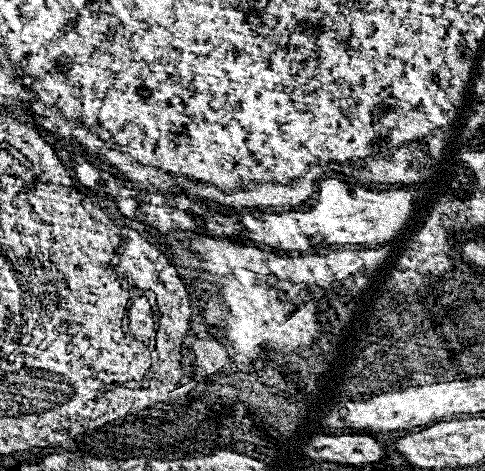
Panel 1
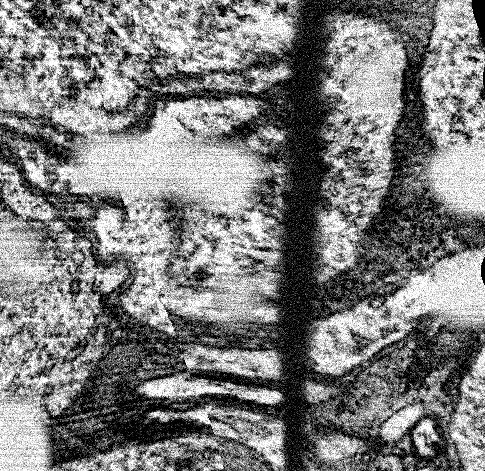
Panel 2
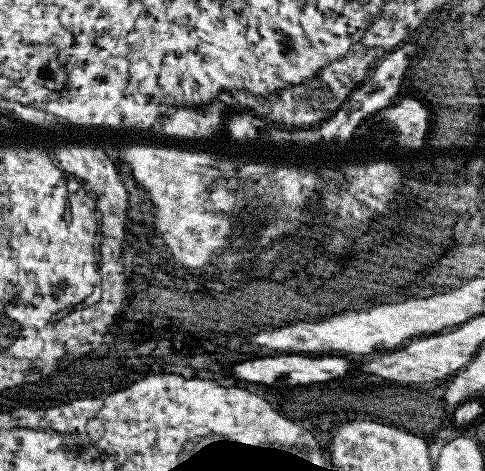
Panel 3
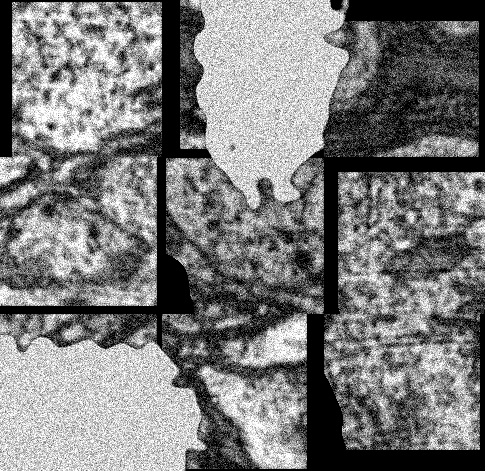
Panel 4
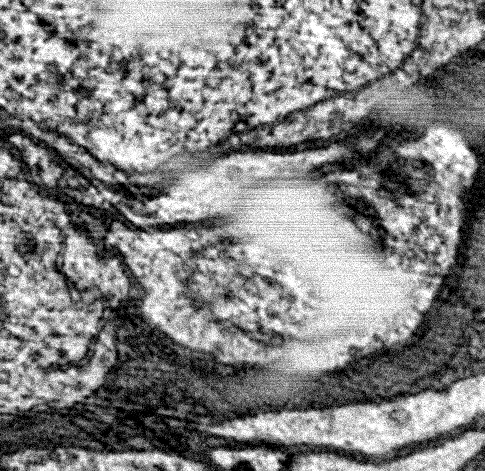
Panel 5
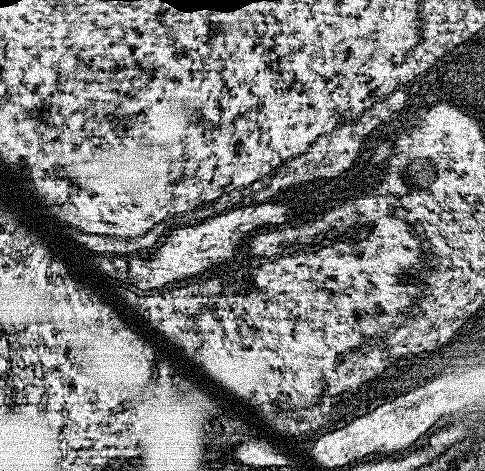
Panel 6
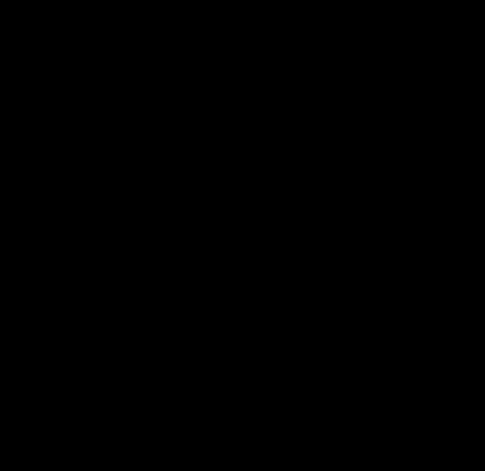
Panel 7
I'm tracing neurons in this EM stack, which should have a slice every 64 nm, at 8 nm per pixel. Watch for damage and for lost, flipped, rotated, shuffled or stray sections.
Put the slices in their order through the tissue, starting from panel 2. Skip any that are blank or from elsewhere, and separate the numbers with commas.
2, 6, 5, 4, 3, 1

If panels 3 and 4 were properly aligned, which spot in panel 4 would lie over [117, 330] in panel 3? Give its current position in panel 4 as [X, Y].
[383, 89]

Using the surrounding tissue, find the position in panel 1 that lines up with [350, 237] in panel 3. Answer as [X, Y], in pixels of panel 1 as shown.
[398, 325]

